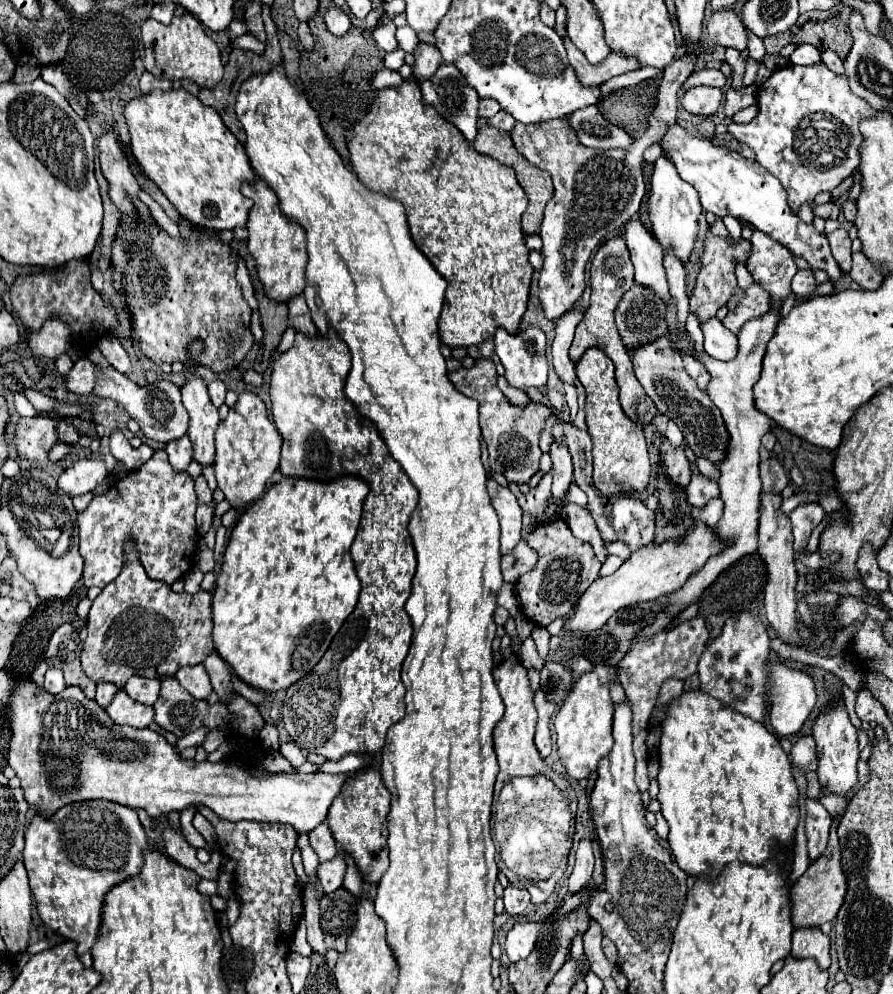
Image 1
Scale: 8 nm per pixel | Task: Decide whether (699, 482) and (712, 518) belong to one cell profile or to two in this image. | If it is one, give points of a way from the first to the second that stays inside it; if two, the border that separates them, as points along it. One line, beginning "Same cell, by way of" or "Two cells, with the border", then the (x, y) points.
Two cells, with the border (693, 507), (702, 508), (708, 501), (720, 496)

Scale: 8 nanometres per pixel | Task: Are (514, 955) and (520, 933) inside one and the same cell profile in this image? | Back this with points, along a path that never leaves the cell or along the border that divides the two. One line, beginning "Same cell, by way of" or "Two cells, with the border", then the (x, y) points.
Same cell, by way of (514, 949)

